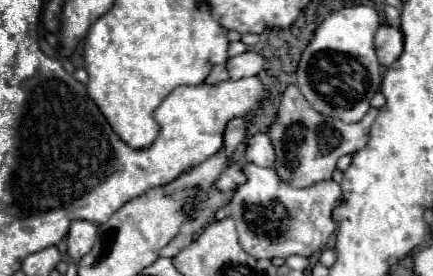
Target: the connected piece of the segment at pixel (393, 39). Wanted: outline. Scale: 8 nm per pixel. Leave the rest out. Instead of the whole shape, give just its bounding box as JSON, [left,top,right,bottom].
[375,25,403,67]

